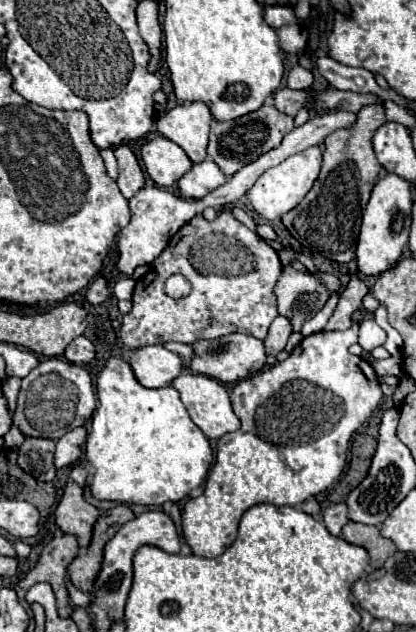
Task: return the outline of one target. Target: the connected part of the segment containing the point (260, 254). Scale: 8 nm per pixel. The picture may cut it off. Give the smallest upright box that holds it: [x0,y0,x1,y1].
[120,209,282,349]

